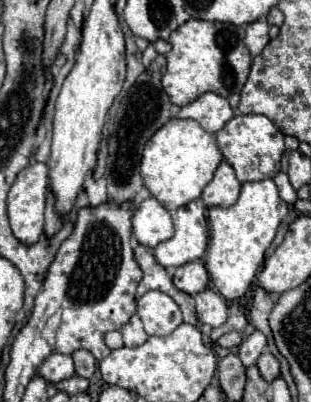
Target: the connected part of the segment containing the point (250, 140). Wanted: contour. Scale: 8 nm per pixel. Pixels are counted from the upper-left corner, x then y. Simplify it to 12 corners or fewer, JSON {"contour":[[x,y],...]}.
{"contour":[[260,114],[234,116],[216,142],[236,178],[274,178],[284,134]]}

